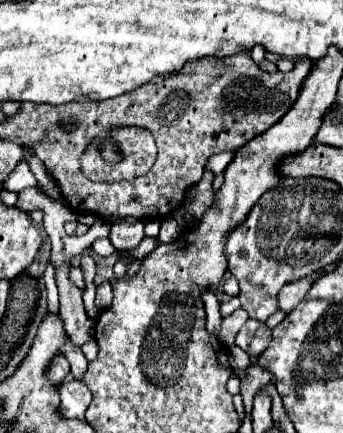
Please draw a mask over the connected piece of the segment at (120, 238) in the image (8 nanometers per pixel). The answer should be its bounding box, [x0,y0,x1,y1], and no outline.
[110,217,146,251]

